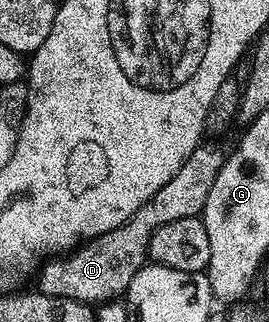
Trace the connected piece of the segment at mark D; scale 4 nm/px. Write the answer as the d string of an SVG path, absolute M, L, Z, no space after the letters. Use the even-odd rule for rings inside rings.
M200 144L194 152L177 168L177 172L148 202L141 204L123 226L113 228L96 238L82 243L66 256L52 257L38 267L39 284L37 290L51 297L68 298L86 304L102 304L126 295L133 276L148 261L150 238L162 225L175 220L202 215L205 200L217 180L225 161L225 150L219 146Z

